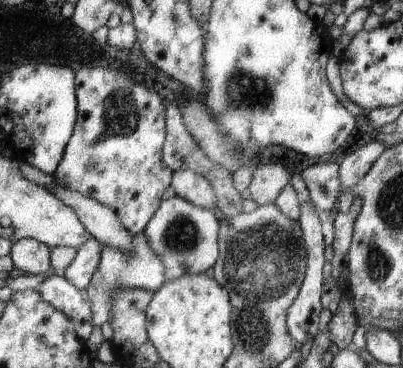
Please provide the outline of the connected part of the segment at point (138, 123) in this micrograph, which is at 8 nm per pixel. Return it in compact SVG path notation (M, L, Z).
M102 66L78 68L75 83L78 118L53 177L58 186L115 209L132 234L142 234L173 178L161 159L166 136L164 102L128 74Z

